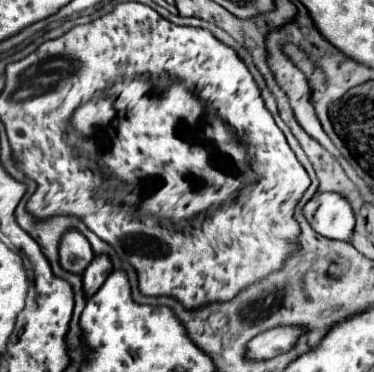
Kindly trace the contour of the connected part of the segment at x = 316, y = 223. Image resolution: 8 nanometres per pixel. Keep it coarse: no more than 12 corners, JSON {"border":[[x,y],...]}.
{"border":[[319,192],[305,206],[309,226],[349,240],[355,218],[349,202]]}

